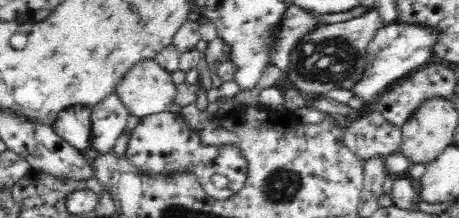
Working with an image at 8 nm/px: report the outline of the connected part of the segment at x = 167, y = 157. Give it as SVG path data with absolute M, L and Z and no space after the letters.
M168 111L141 118L129 136L125 156L136 167L139 167L145 176L148 172L172 173L172 171L180 171L180 169L189 169L195 173L204 191L217 200L228 199L245 186L244 183L246 183L249 172L249 162L246 161L245 155L241 151L240 153L219 153L218 145L210 144L207 140L206 144L202 144L205 139L203 134L191 130L178 113Z

